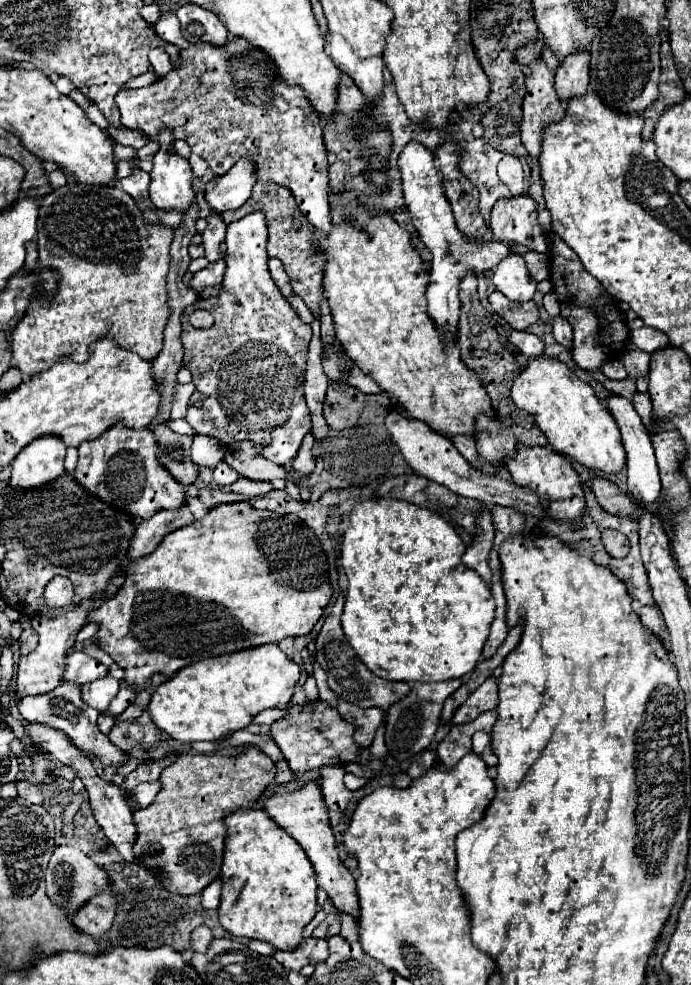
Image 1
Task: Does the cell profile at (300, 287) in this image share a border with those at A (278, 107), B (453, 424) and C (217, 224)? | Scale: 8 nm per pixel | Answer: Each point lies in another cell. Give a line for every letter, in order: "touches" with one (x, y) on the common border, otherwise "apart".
A: touches (294, 200)
B: touches (325, 261)
C: touches (223, 219)

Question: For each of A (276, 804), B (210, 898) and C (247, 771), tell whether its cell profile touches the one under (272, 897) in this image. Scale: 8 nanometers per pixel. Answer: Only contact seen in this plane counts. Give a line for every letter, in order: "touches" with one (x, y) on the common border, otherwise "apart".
A: touches (296, 842)
B: touches (220, 893)
C: touches (226, 835)

